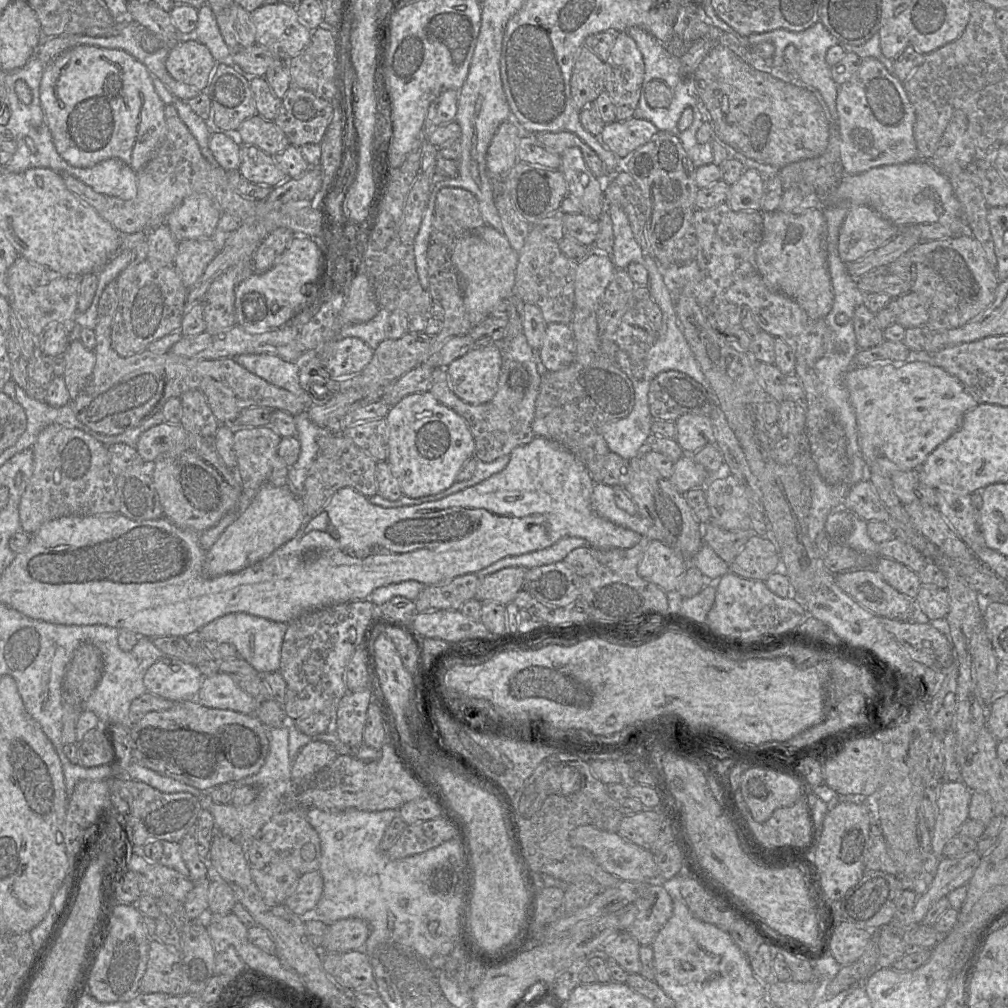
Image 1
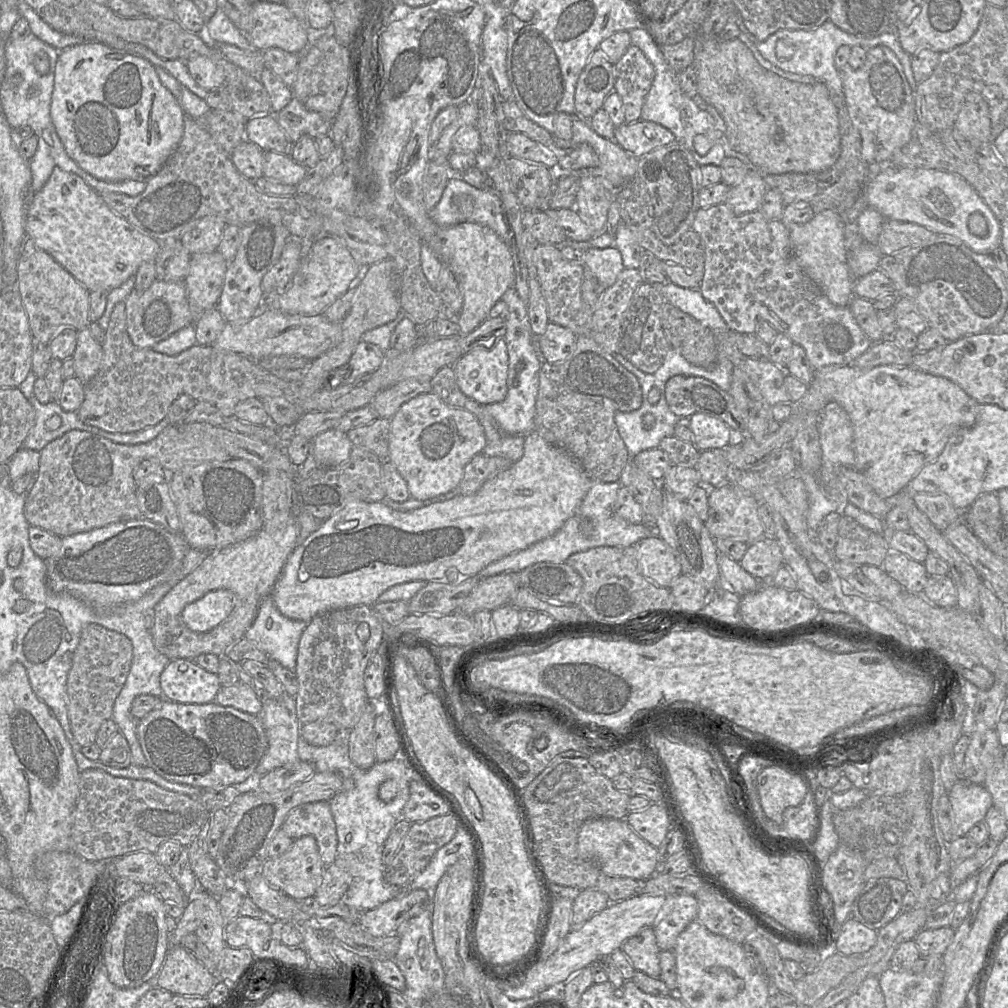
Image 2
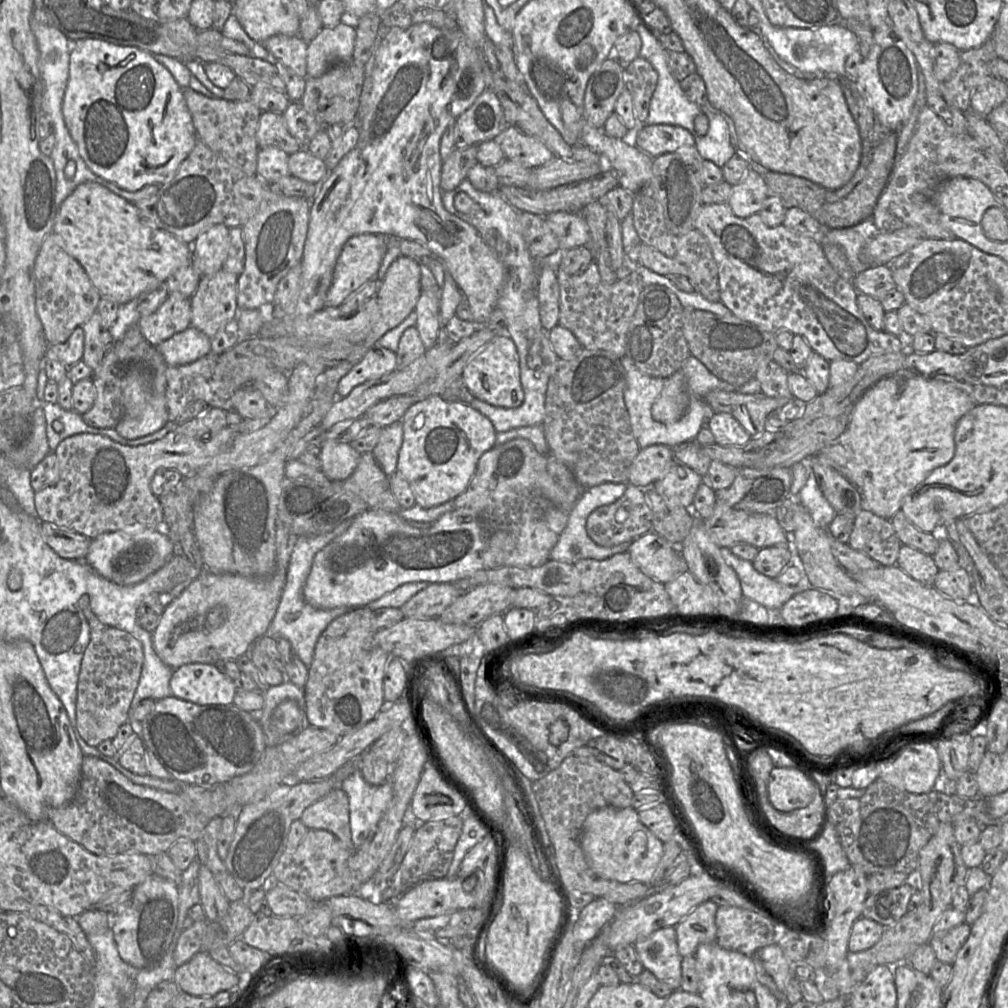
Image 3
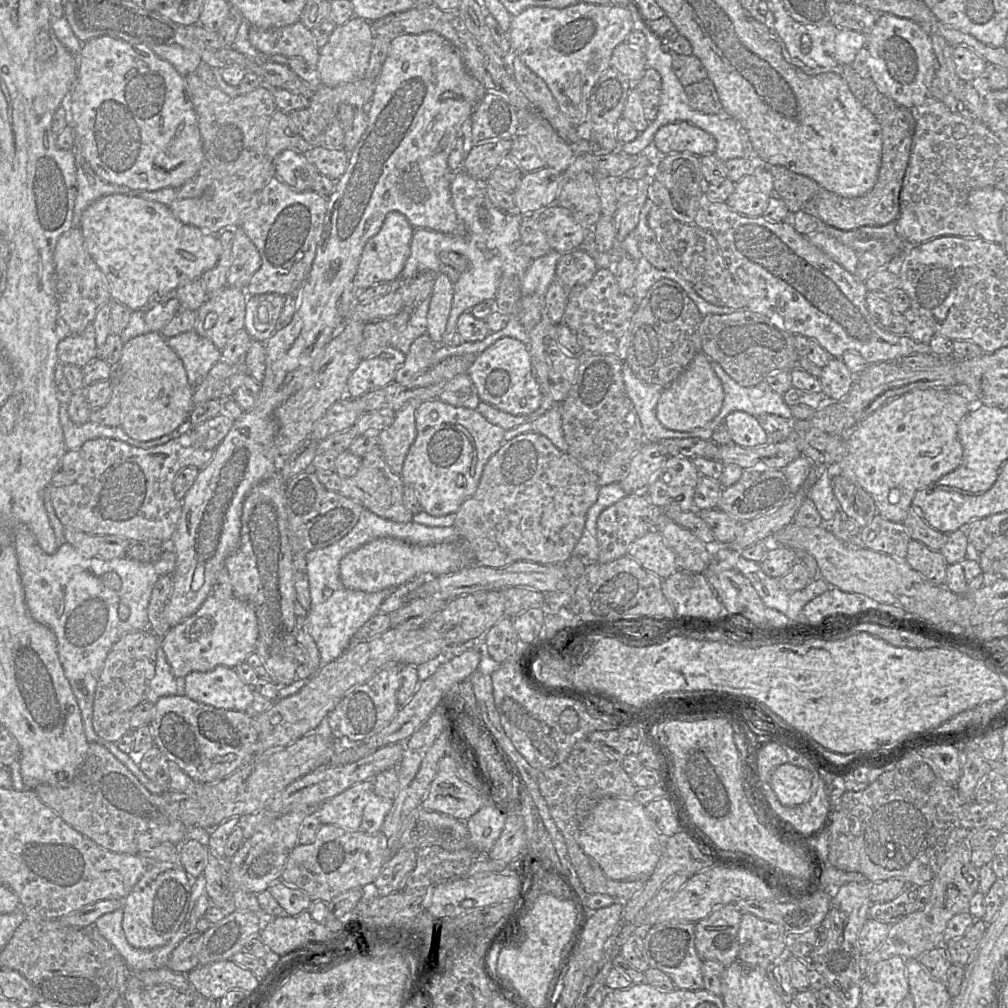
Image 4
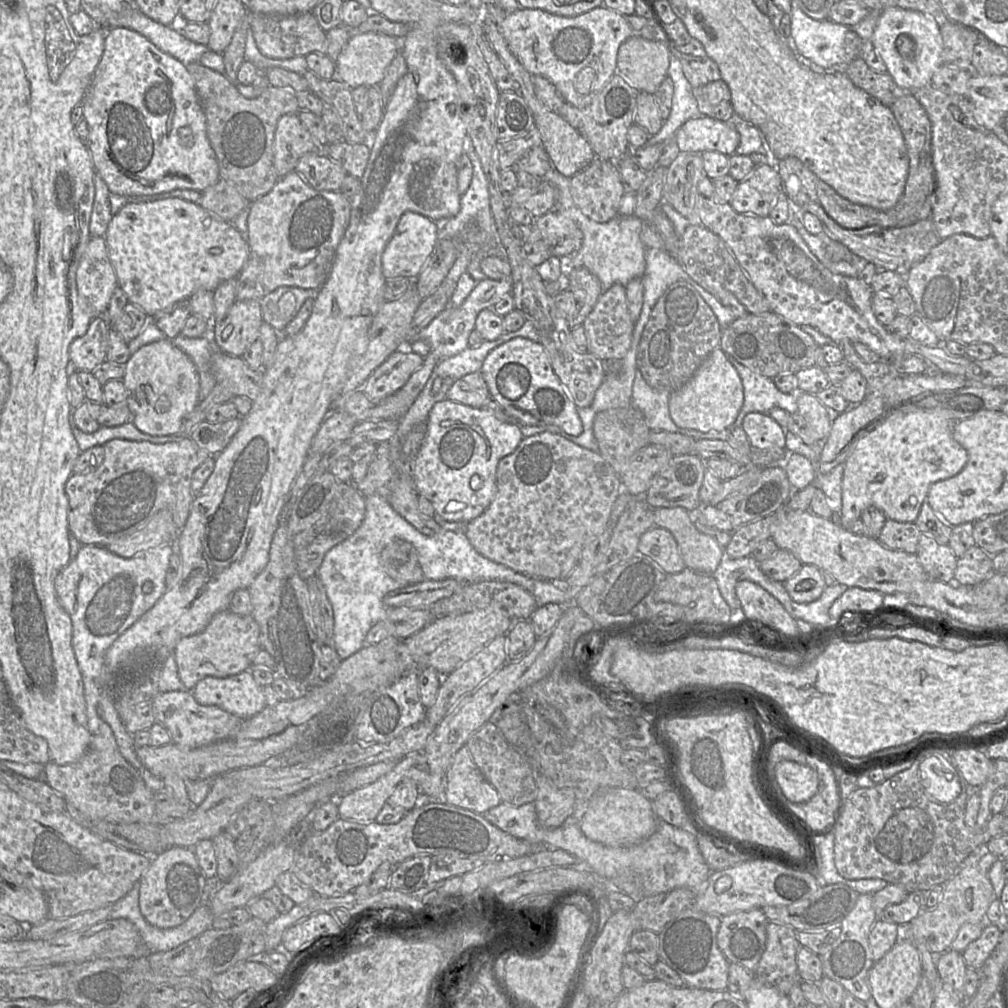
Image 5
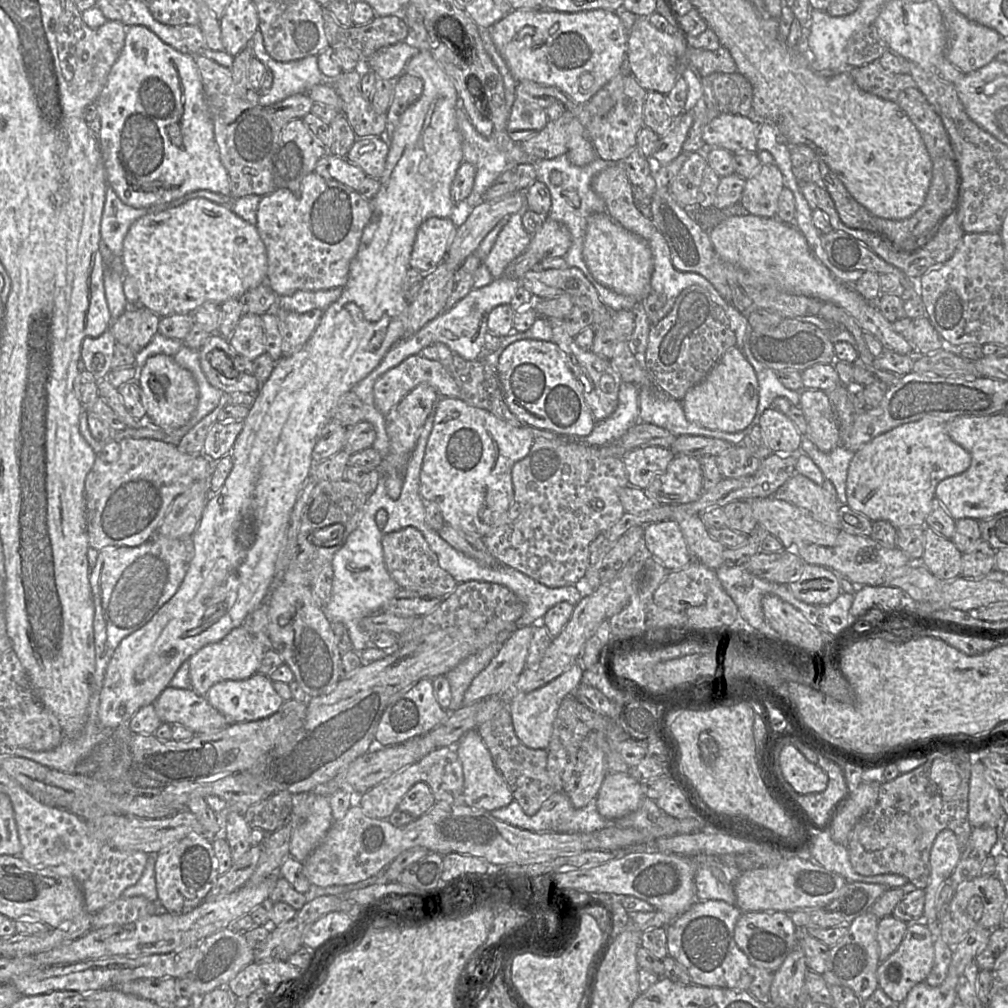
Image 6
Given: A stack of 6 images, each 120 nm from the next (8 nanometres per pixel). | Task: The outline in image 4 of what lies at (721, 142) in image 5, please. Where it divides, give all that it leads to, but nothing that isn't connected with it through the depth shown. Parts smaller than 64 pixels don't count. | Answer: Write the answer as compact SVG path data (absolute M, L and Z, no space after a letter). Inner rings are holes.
M687 121L660 127L653 144L664 154L689 152L698 157L714 154L716 149L716 140L710 133Z

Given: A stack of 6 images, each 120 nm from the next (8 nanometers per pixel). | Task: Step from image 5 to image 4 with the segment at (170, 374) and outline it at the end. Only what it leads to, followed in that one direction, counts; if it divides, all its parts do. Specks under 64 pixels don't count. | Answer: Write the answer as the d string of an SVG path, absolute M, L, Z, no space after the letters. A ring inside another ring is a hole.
M150 331L146 334L134 337L124 344L120 360L118 364L115 366L114 376L111 378L111 382L112 382L112 390L116 389L118 391L121 402L122 424L120 427L129 437L140 442L154 440L175 431L180 432L178 431L178 429L187 422L188 416L191 410L194 408L193 406L194 386L190 384L190 382L188 381L188 376L183 366L183 363L181 359L177 356L177 354L169 347L169 345L167 344L167 339L157 332Z

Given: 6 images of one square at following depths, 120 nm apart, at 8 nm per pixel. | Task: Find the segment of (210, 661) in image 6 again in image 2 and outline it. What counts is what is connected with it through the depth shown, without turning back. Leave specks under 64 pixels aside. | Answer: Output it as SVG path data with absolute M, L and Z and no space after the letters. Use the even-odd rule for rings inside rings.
M294 520L279 531L269 532L263 528L245 541L208 551L207 557L153 608L154 624L151 634L158 651L170 660L194 660L201 654L223 657L227 647L244 638L254 622L261 602L270 596L288 557L296 547L297 535ZM219 589L226 589L234 594L236 605L233 612L224 622L208 632L189 630L181 619L184 608L206 593Z

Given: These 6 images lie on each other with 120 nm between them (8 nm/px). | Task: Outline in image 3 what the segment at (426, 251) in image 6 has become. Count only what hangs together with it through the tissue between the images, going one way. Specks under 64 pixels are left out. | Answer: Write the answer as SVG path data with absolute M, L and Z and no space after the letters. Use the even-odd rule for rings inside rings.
M365 233L354 235L344 244L337 259L331 286L326 294L325 306L337 307L364 283L376 278L382 260L387 252L389 236Z

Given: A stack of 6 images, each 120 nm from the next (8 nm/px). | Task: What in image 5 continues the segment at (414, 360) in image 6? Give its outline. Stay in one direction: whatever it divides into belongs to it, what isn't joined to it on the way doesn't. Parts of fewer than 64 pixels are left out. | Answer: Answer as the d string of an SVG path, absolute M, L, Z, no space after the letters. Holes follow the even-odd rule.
M405 341L365 381L361 389L370 399L380 400L398 392L422 365L424 357L411 351L409 343ZM475 372L455 380L446 398L473 408L482 408L489 404L492 397L481 373Z

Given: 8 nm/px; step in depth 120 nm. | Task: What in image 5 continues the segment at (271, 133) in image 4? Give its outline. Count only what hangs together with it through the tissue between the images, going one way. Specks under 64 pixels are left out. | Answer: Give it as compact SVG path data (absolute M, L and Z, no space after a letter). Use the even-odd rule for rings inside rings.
M285 114L281 116L277 122L274 146L273 146L273 166L278 178L284 177L286 174L295 170L299 159L310 152L323 152L314 142L314 137L308 132L299 120L297 114Z

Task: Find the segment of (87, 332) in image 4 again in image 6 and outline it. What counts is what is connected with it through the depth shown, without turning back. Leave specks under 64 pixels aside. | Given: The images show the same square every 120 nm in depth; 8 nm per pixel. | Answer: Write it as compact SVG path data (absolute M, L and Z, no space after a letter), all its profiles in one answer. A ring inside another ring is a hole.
M110 329L98 337L86 337L82 342L81 361L84 370L93 374L97 381L106 379L112 370L115 343Z

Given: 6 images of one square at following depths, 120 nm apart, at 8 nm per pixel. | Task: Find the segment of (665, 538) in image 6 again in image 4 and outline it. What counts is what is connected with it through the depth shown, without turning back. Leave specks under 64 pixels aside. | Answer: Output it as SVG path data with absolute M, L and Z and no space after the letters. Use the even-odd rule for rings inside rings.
M650 531L634 541L626 555L661 579L668 578L677 570L675 555L658 531Z

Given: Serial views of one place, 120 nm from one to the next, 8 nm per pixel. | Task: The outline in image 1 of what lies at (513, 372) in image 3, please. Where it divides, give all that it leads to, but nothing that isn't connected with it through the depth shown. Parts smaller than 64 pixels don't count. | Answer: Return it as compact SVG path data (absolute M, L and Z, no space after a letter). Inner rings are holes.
M498 343L470 350L446 367L452 391L471 405L489 402L497 392L501 363Z

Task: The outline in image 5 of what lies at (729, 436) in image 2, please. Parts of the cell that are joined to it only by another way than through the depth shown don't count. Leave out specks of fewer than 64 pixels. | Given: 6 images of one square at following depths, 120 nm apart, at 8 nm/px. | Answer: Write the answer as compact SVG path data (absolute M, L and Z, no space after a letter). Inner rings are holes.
M749 413L741 424L747 434L752 448L785 449L786 431L767 413Z

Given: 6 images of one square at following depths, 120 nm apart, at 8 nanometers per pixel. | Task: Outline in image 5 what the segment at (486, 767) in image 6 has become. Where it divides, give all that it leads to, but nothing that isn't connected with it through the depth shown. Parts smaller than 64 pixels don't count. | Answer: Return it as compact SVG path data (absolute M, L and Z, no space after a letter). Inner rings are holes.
M466 745L457 751L447 770L443 802L476 814L483 814L501 803L496 789L480 772Z

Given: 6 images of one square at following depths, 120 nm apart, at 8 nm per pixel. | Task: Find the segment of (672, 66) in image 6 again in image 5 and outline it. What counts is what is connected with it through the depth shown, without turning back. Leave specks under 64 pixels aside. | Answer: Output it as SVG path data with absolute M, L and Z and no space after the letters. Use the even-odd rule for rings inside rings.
M631 35L619 47L617 54L617 72L640 92L654 94L663 80L668 77L668 68L671 60L670 38L665 35L667 42L649 40Z

